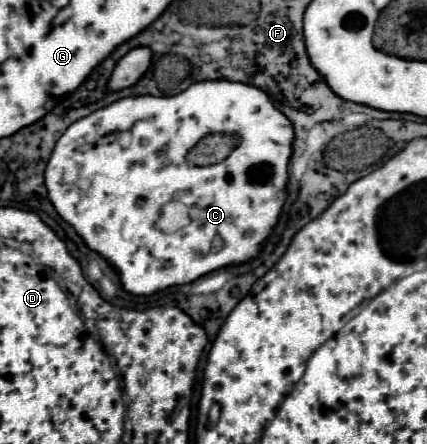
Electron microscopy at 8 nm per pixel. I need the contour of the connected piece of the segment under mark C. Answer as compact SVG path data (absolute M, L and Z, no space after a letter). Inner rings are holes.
M202 81L174 97L126 97L74 121L58 139L44 173L48 199L58 215L86 241L86 245L118 269L122 287L128 293L150 295L170 285L196 281L214 269L244 263L258 255L286 201L292 139L294 129L286 115L272 105L270 97L262 89L246 83ZM124 131L134 135L132 143ZM208 133L238 135L240 143L222 163L212 167L190 167L186 163L188 149ZM172 199L190 207L192 223L186 229L162 233L156 227L156 221L162 207Z

